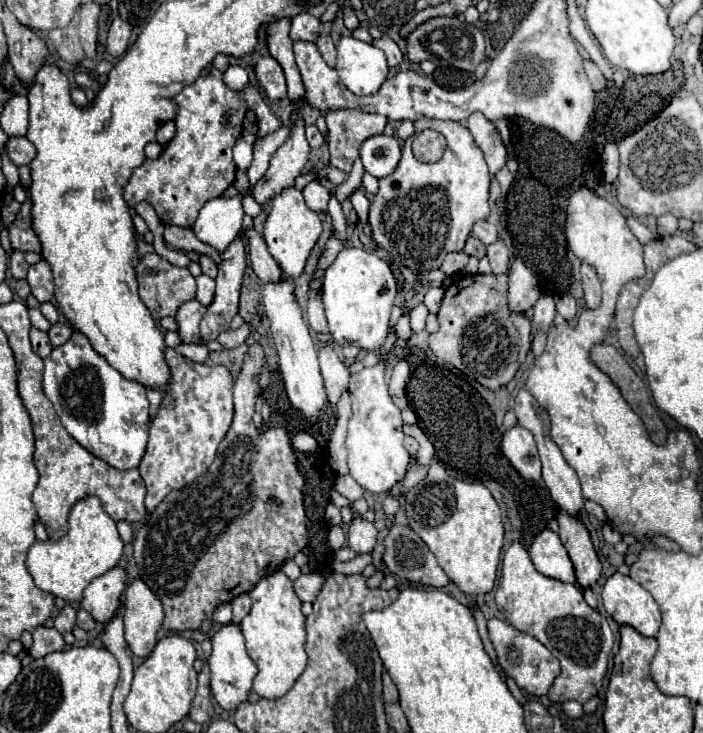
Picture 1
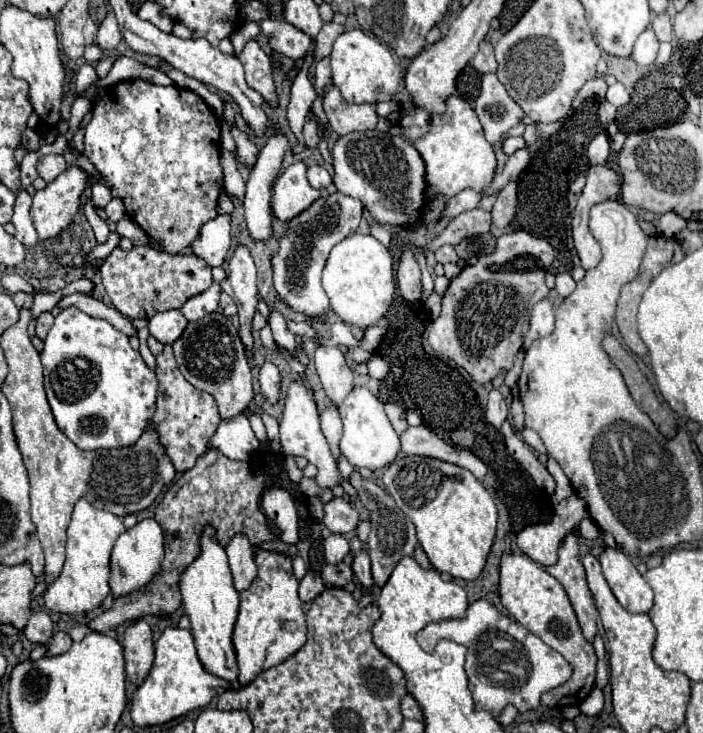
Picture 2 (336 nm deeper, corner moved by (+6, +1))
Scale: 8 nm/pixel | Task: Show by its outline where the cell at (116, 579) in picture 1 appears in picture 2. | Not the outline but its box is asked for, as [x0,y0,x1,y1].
[110,518,164,598]

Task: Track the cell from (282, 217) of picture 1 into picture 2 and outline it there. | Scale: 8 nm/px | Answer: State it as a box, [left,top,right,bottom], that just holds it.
[272,162,320,222]

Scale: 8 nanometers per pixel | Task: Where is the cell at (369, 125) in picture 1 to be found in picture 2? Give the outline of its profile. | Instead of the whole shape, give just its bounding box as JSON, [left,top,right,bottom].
[324,86,378,136]

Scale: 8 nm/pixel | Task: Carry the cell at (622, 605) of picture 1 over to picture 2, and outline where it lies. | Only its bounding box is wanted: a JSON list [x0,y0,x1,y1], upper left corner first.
[598,548,652,612]

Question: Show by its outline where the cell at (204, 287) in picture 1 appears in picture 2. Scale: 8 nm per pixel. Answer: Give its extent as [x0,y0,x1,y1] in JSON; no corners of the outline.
[182,282,220,322]

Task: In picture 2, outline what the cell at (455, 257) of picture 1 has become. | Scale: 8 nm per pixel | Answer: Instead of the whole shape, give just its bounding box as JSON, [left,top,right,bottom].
[436,246,458,264]

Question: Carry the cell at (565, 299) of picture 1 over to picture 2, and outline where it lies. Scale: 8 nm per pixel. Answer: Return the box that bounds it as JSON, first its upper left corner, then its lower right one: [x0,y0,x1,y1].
[556,272,576,298]

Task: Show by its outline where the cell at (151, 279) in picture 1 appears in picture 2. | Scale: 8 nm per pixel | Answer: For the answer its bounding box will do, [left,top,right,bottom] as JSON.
[100,246,212,318]

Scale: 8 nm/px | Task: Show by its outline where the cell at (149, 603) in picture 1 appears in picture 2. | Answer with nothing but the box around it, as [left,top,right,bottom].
[122,620,154,686]

